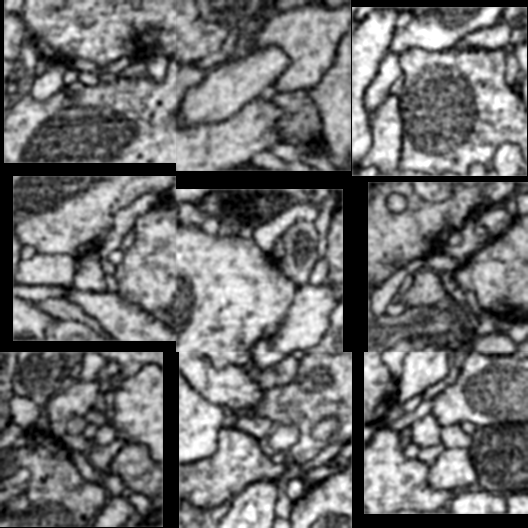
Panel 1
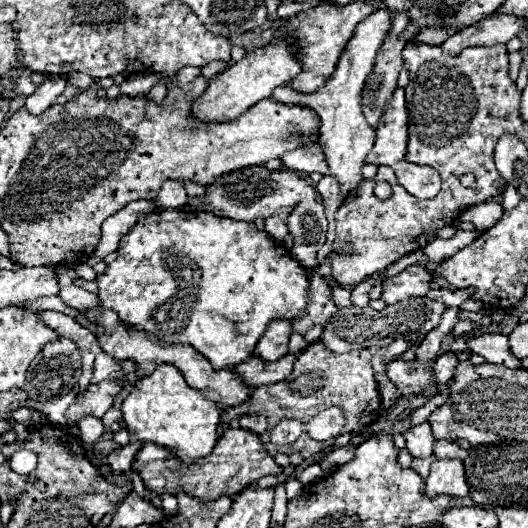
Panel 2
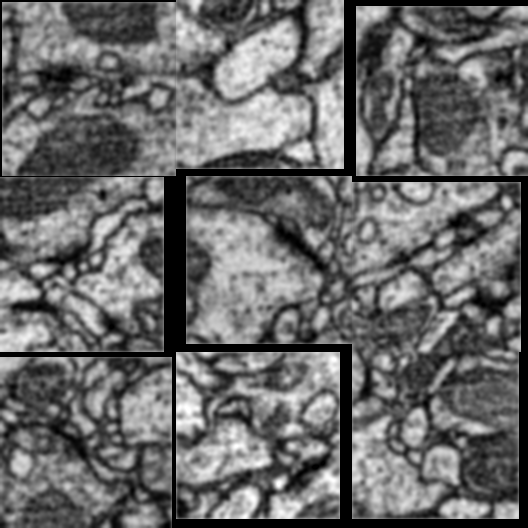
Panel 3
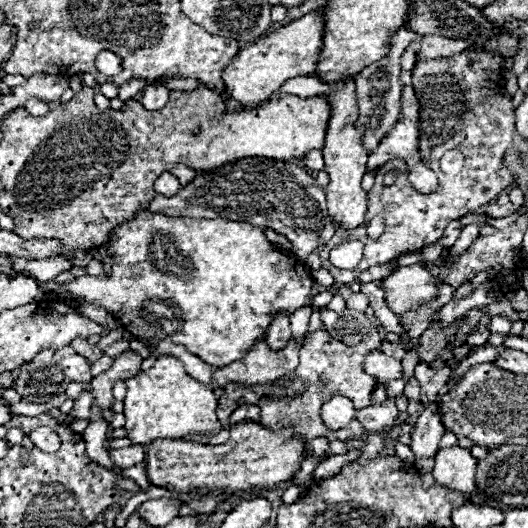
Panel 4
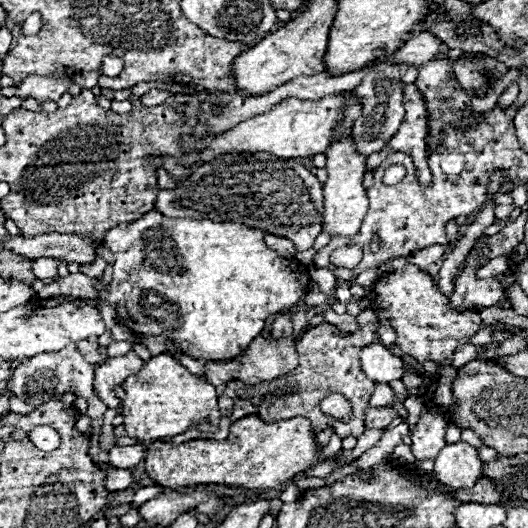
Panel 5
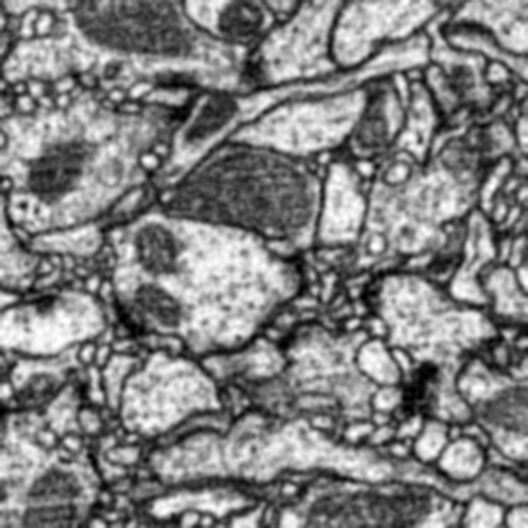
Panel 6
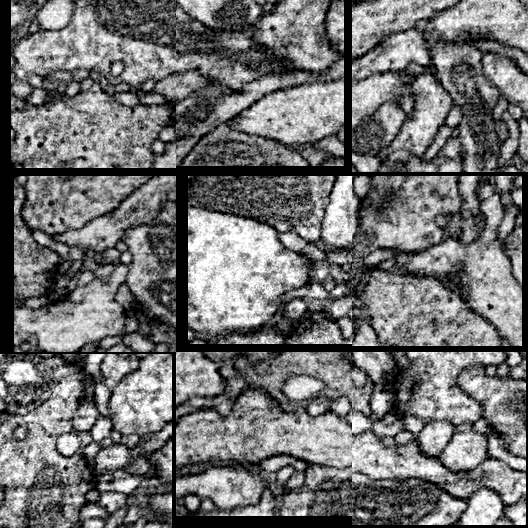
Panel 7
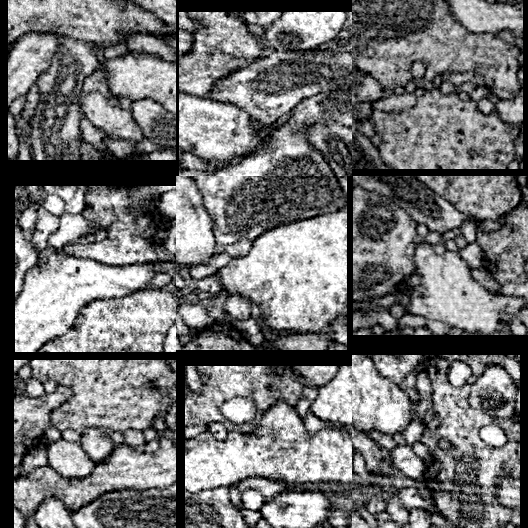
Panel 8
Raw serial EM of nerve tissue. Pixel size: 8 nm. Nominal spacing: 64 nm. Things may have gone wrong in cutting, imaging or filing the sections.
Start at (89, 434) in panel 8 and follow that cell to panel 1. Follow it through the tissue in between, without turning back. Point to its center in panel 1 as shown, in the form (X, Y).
(427, 432)

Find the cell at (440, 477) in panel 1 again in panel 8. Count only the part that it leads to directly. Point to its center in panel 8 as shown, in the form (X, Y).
(66, 458)

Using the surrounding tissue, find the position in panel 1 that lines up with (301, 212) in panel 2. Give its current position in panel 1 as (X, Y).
(291, 225)

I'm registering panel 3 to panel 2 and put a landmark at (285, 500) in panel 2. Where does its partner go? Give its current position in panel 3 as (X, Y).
(273, 491)

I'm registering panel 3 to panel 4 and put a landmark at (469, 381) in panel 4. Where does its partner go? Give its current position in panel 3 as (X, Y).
(460, 372)

